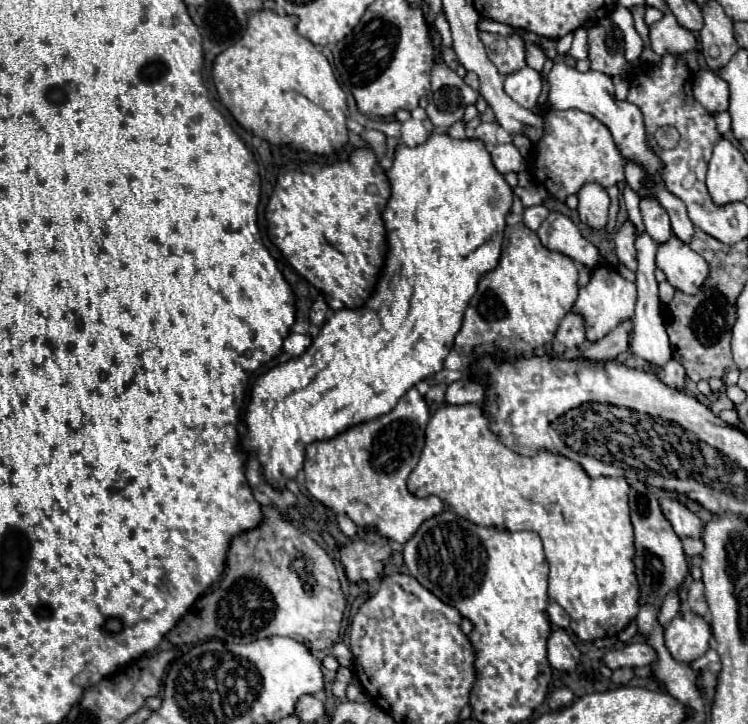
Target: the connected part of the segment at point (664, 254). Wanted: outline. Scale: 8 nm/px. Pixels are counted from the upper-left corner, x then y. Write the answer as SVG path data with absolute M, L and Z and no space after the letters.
M675 236L659 244L657 266L665 272L667 282L685 294L697 294L709 272L707 262Z

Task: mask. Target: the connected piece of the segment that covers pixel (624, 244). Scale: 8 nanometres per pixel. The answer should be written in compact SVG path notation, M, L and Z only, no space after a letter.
M627 222L617 234L615 234L615 252L617 252L617 258L623 266L627 266L631 272L637 270L637 260L635 260L635 246L633 246L633 240L635 240L635 226L631 222Z

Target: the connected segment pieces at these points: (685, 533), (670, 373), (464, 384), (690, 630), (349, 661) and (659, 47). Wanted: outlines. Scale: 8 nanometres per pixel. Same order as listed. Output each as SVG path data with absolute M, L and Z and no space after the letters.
M663 498L661 510L663 510L665 518L671 522L671 526L679 538L701 538L703 522L691 510L687 510L681 502Z
M671 358L665 366L663 366L663 382L667 382L669 386L677 388L677 390L683 390L685 388L685 368L675 360Z
M471 378L457 380L449 384L445 392L445 402L447 404L481 404L485 396L485 388Z
M681 610L665 628L665 644L677 662L693 662L709 650L709 622L691 610Z
M337 642L337 644L333 646L333 656L337 658L337 662L339 662L341 666L353 668L353 654L351 654L351 650L349 650L343 642Z
M667 12L659 22L655 22L655 26L649 28L649 36L651 36L651 50L655 50L657 54L681 56L697 48L693 32L679 26L677 18L671 12Z

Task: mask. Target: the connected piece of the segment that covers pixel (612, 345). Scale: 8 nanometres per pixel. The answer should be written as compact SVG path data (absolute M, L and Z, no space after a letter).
M623 320L615 330L611 330L611 334L607 334L607 338L595 342L591 348L585 350L583 358L589 360L607 360L607 358L617 358L623 350L629 348L629 334L631 334L631 320Z

